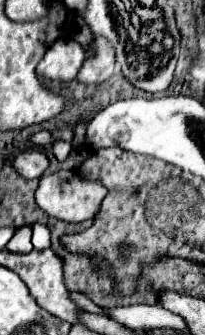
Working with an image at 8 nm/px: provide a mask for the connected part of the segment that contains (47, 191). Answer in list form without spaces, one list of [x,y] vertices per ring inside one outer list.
[[[56,171],[56,173],[40,179],[40,185],[36,189],[36,203],[44,213],[48,213],[54,219],[86,221],[86,219],[94,217],[94,213],[98,211],[96,207],[104,199],[104,195],[106,195],[104,185],[92,183],[92,181],[82,181],[82,177],[78,177],[76,171]]]

